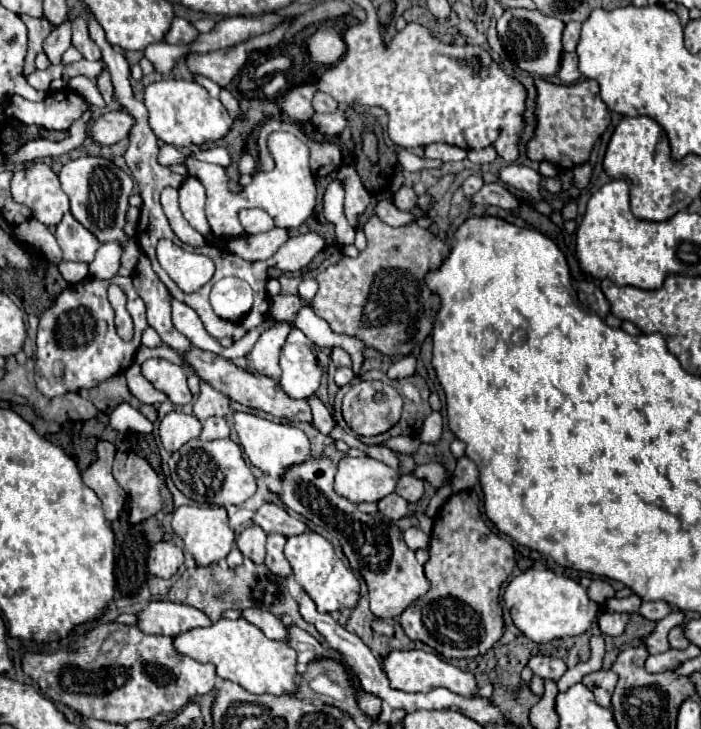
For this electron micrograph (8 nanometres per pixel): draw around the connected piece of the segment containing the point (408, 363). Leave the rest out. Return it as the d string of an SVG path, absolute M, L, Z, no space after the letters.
M406 355L402 357L400 361L396 361L390 369L388 369L388 377L390 379L404 379L404 377L410 377L414 375L414 369L416 369L416 357L414 355Z

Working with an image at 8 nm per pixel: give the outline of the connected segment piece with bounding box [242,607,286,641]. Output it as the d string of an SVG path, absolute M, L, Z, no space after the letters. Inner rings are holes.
M244 609L242 611L242 617L246 621L250 621L252 625L256 625L268 639L274 639L274 641L286 641L286 627L282 625L282 621L278 617L274 617L270 611L264 611L264 609Z

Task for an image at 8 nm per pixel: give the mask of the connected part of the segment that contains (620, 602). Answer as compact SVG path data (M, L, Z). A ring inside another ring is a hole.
M632 594L627 598L616 598L608 599L606 601L606 605L604 605L604 609L608 609L608 612L627 612L630 614L637 613L642 600L636 595Z

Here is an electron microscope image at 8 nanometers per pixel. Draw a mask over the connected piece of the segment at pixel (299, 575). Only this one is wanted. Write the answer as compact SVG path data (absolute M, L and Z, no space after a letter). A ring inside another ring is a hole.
M306 531L302 535L288 537L284 553L292 565L296 581L312 597L318 611L336 615L338 611L342 611L346 607L356 607L356 603L360 599L360 583L358 583L356 575L348 567L344 567L342 559L334 553L334 547L330 541L326 541L322 535L318 535L314 531Z

